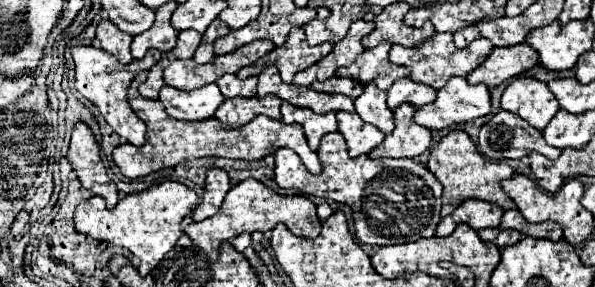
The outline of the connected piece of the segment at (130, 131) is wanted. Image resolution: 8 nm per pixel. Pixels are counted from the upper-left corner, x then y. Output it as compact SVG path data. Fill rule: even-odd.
M73 47L71 53L73 53L73 61L75 61L75 89L101 111L105 121L111 125L111 129L115 133L121 135L121 139L125 139L127 143L133 143L137 147L143 145L145 135L147 135L147 125L133 113L131 105L127 103L127 89L139 71L151 69L161 59L161 51L149 49L143 59L131 61L129 65L119 63L113 55L109 55L103 49L97 49L97 47Z

